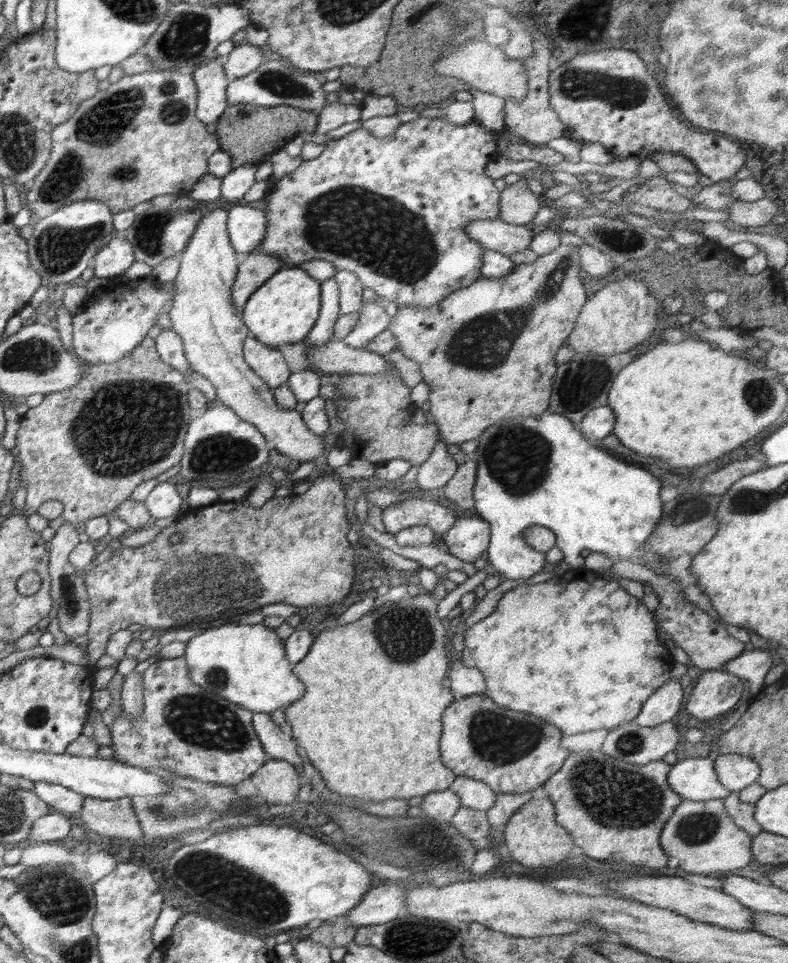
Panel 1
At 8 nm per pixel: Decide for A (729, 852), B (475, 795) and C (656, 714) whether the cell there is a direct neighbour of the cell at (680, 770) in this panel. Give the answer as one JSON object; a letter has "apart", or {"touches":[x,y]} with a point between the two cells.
{"A":{"touches":[702,800]},"B":"apart","C":"apart"}

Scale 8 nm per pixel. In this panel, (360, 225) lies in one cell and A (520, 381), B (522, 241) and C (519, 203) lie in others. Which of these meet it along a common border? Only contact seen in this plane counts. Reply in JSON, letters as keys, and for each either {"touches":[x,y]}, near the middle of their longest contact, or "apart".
{"A":{"touches":[442,300]},"B":{"touches":[473,237]},"C":{"touches":[499,207]}}

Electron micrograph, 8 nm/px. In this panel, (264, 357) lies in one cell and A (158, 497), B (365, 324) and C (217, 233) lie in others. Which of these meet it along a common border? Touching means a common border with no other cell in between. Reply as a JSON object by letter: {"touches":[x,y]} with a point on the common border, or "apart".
{"A":"apart","B":"apart","C":{"touches":[258,374]}}

